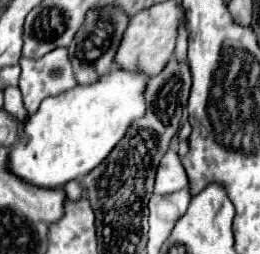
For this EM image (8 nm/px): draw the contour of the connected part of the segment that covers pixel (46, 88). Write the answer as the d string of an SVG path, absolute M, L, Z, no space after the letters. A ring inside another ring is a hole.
M59 47L41 59L21 59L19 65L19 89L23 93L23 103L29 117L35 115L37 107L45 97L63 93L77 85L67 47ZM55 69L59 69L59 75L53 75Z

